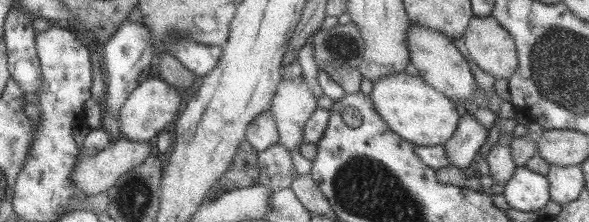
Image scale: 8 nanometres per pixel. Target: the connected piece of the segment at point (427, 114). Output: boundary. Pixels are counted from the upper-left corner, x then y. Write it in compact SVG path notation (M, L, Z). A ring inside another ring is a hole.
M409 71L380 76L372 82L369 96L375 113L389 130L416 146L443 145L451 136L459 122L459 114L452 100L428 86L419 76Z

